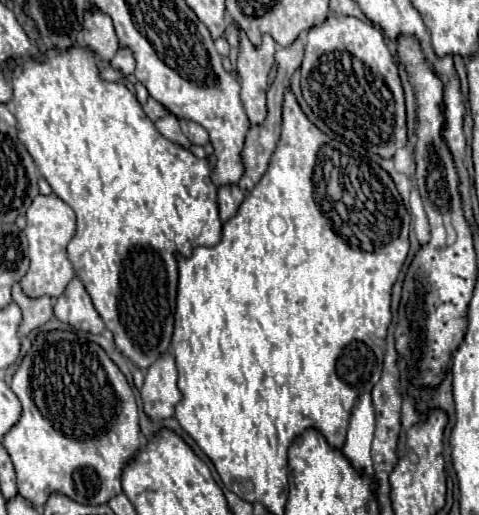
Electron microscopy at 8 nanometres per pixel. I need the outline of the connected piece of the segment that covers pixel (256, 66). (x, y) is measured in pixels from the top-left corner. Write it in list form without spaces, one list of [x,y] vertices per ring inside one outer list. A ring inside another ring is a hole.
[[[241,34],[241,52],[237,60],[237,74],[241,80],[241,100],[251,124],[263,124],[267,118],[267,90],[269,72],[275,66],[275,42],[271,36],[263,36],[259,48],[255,48],[245,34]]]

